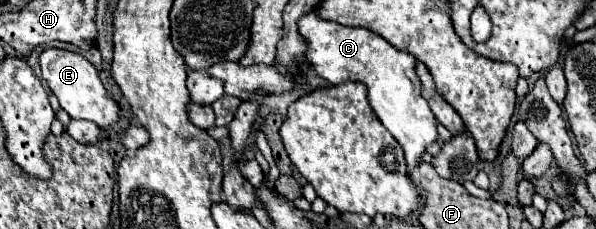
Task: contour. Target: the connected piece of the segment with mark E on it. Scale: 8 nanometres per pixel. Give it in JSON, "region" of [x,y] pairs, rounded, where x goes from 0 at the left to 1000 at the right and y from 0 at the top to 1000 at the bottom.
{"region":[[[77,210],[67,236],[67,297],[70,297],[70,332],[81,384],[91,402],[101,463],[117,498],[117,515],[141,515],[141,524],[158,533],[168,559],[181,559],[198,533],[201,454],[188,437],[188,419],[178,402],[164,332],[164,306],[141,245],[114,227],[114,218]]]}

